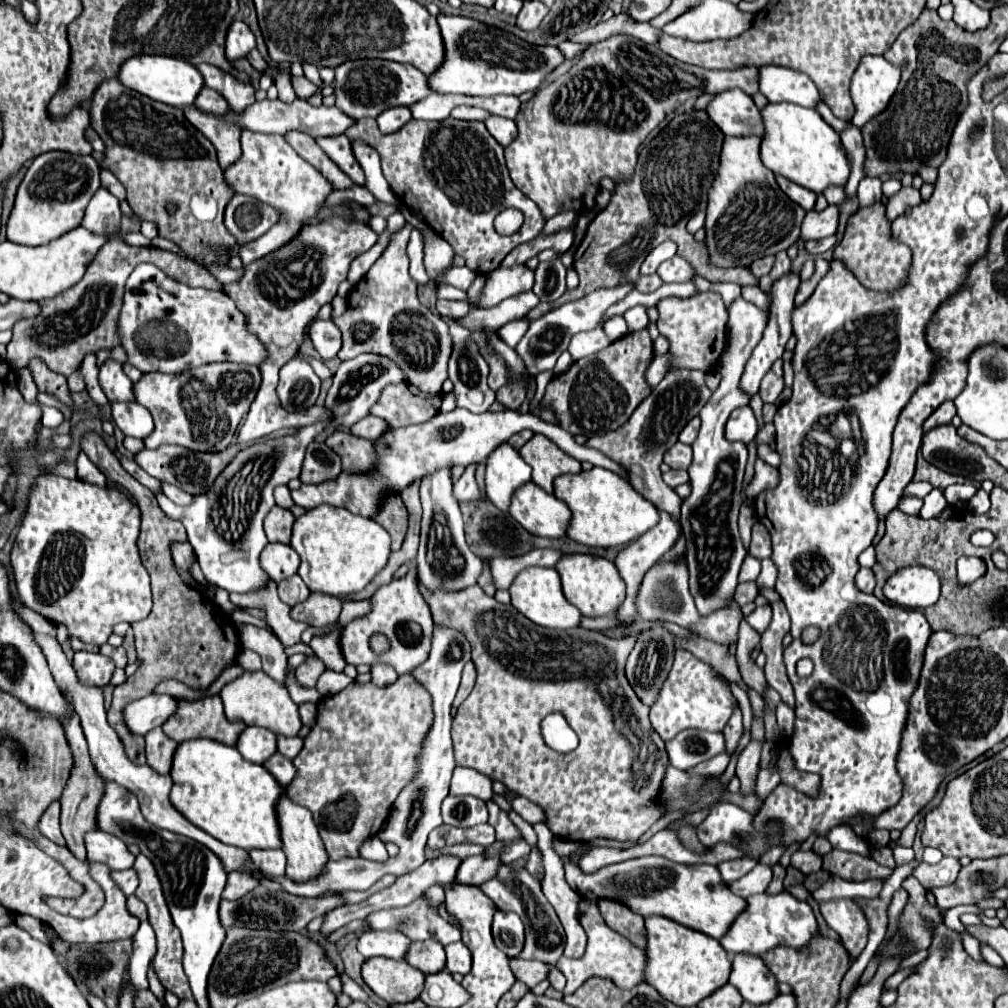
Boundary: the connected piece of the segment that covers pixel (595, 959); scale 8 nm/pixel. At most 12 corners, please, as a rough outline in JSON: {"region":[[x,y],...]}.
{"region":[[596,903],[580,905],[586,953],[556,965],[564,995],[590,977],[620,989],[646,983],[646,953],[612,931]]}

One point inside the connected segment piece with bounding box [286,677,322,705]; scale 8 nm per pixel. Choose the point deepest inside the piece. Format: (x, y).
(300, 695)

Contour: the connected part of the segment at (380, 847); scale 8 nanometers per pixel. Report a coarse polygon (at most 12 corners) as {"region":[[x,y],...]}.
{"region":[[378,837],[362,843],[360,857],[386,861],[388,851]]}

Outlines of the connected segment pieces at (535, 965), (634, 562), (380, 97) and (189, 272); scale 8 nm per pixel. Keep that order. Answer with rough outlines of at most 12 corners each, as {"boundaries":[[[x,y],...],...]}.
{"boundaries":[[[510,959],[518,981],[533,989],[548,977],[550,965]],[[680,521],[660,523],[618,553],[626,581],[620,621],[636,621],[634,597],[644,573],[682,535]],[[358,59],[336,67],[336,107],[378,117],[432,95],[408,63]],[[108,241],[66,293],[12,327],[8,365],[30,357],[72,375],[118,345],[134,267],[152,261],[190,287],[214,275],[166,249]]]}

